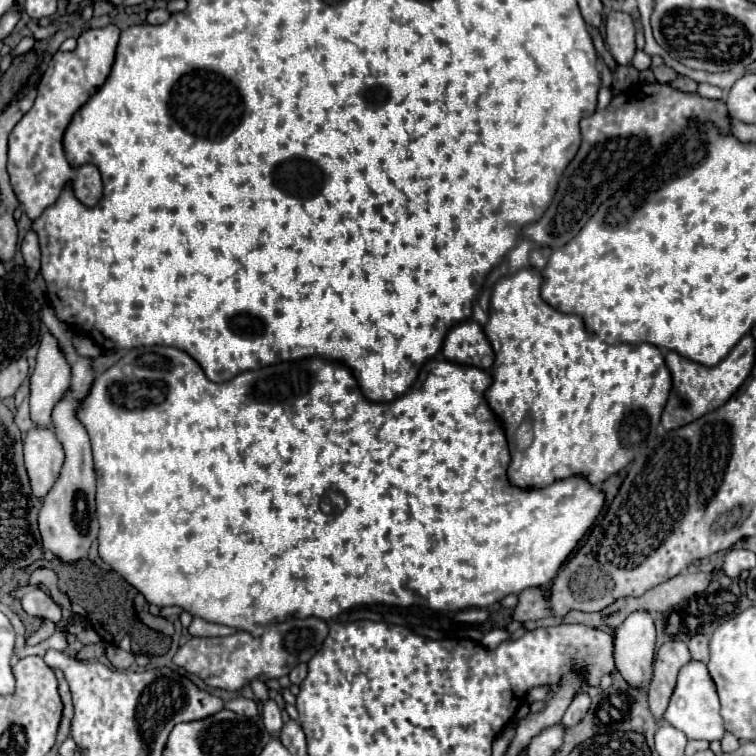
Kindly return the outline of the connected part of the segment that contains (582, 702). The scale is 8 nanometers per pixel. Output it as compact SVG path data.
M579 693L579 695L575 697L575 701L569 705L569 709L567 709L567 713L563 715L563 721L561 721L561 723L563 723L565 727L577 725L577 723L587 715L589 705L591 705L589 695L587 695L587 693Z

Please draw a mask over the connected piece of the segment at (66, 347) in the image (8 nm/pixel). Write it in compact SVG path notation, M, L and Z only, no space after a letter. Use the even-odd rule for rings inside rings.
M49 307L43 309L41 319L43 319L45 327L49 329L49 333L57 339L61 353L65 355L67 363L71 365L71 385L51 413L55 435L57 435L57 439L65 451L65 461L63 461L63 467L61 467L61 473L59 473L55 485L51 487L47 497L43 499L43 509L39 513L39 531L43 537L43 547L47 551L53 551L55 557L59 557L65 563L73 563L73 561L87 555L91 543L97 539L97 533L99 533L99 521L97 521L97 513L95 513L95 491L97 491L97 487L95 487L91 443L89 443L87 429L83 427L83 423L77 417L81 403L85 401L85 397L91 391L95 371L93 371L93 359L81 357L75 351L75 347L71 343L73 331L69 329L67 323L57 319L53 309L49 309Z

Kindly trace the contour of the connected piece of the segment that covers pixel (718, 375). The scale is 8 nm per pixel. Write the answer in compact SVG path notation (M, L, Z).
M745 335L735 345L735 349L721 363L717 363L713 367L695 363L675 351L667 351L665 361L673 375L673 389L671 389L669 401L665 405L661 425L667 431L671 431L671 429L679 429L679 427L703 417L709 411L715 411L717 407L725 405L731 399L731 395L743 385L743 381L749 377L749 373L755 365L755 339L751 335Z

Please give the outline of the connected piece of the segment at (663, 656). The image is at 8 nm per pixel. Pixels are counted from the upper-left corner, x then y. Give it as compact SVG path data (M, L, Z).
M669 641L659 647L653 667L653 679L647 689L649 711L655 717L655 721L663 721L663 713L669 705L669 699L677 683L677 673L689 661L691 655L683 641Z

